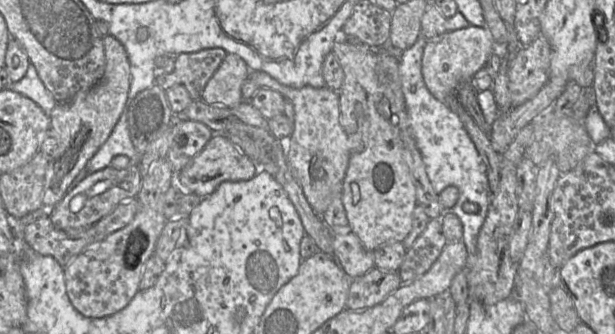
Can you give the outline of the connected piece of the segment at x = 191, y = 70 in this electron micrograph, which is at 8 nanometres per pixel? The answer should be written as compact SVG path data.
M221 48L179 54L175 58L172 73L157 76L155 83L164 91L175 85L183 85L192 101L200 100L207 82L226 55L227 53Z

